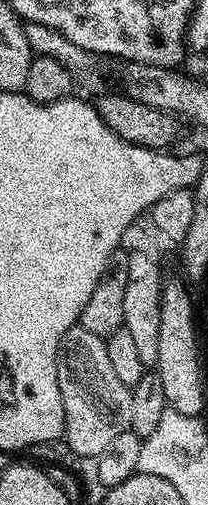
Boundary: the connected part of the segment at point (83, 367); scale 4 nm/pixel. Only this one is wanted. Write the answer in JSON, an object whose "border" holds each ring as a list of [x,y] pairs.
{"border":[[[80,326],[69,328],[58,347],[56,378],[66,419],[64,441],[69,451],[74,456],[102,456],[118,435],[128,431],[132,422],[130,389],[116,375],[108,359],[106,342]]]}

